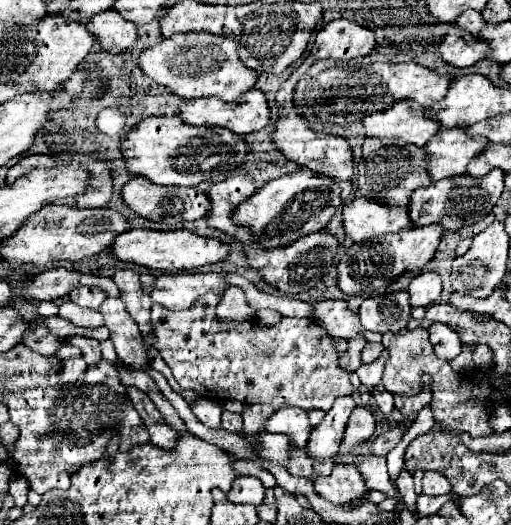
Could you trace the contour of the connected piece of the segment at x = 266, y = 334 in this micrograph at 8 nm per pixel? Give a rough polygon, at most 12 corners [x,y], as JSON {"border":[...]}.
{"border":[[152,306],[182,390],[328,412],[352,396],[312,318]]}

